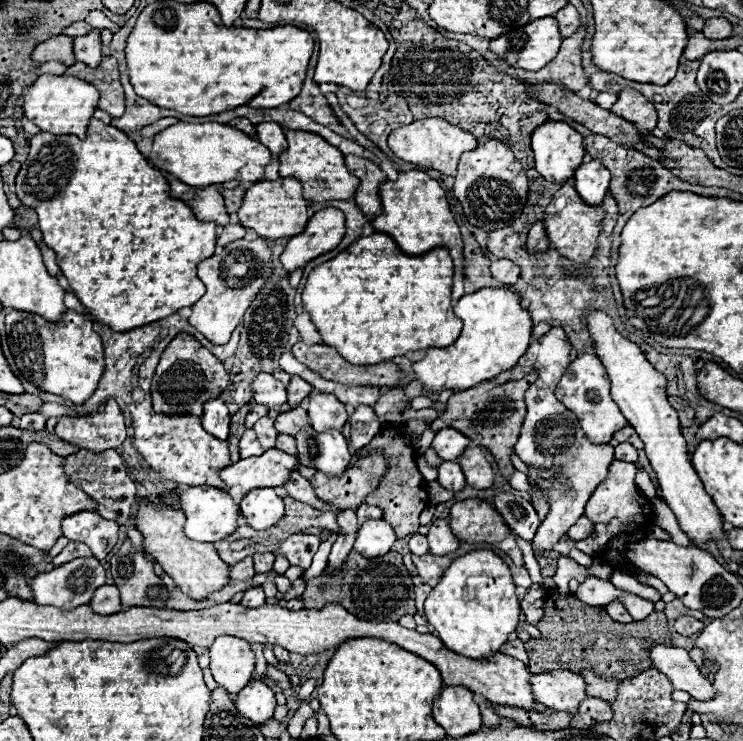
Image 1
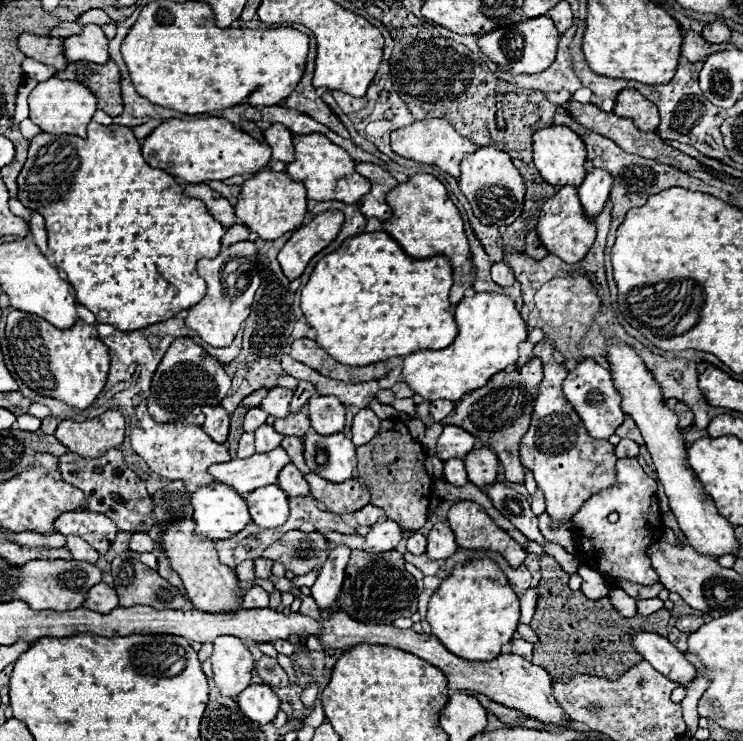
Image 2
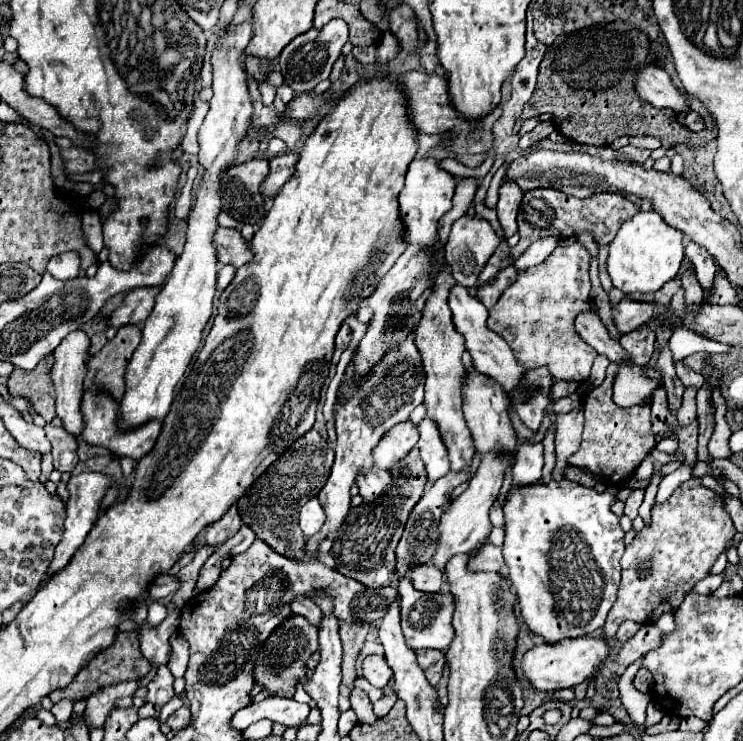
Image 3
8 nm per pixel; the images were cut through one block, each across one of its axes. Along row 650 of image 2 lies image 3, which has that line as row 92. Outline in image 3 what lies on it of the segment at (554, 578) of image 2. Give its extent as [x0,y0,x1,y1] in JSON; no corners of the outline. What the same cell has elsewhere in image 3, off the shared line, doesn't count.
[516,20,712,148]

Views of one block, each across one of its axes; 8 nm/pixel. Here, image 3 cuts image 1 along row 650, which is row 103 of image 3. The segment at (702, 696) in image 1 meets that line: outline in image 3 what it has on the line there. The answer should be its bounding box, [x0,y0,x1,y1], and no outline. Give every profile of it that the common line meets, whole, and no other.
[636,66,688,114]

